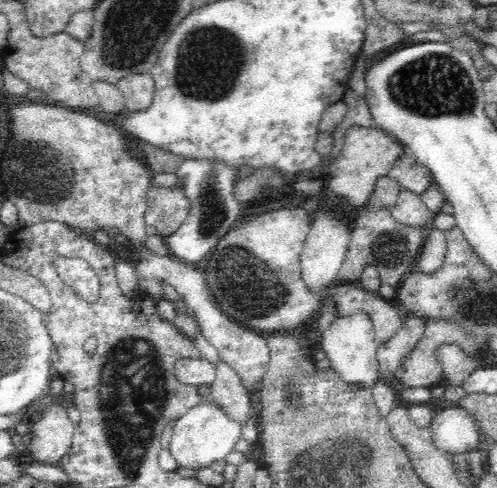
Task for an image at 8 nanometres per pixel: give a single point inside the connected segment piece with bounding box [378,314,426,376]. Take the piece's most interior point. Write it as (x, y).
(392, 356)

